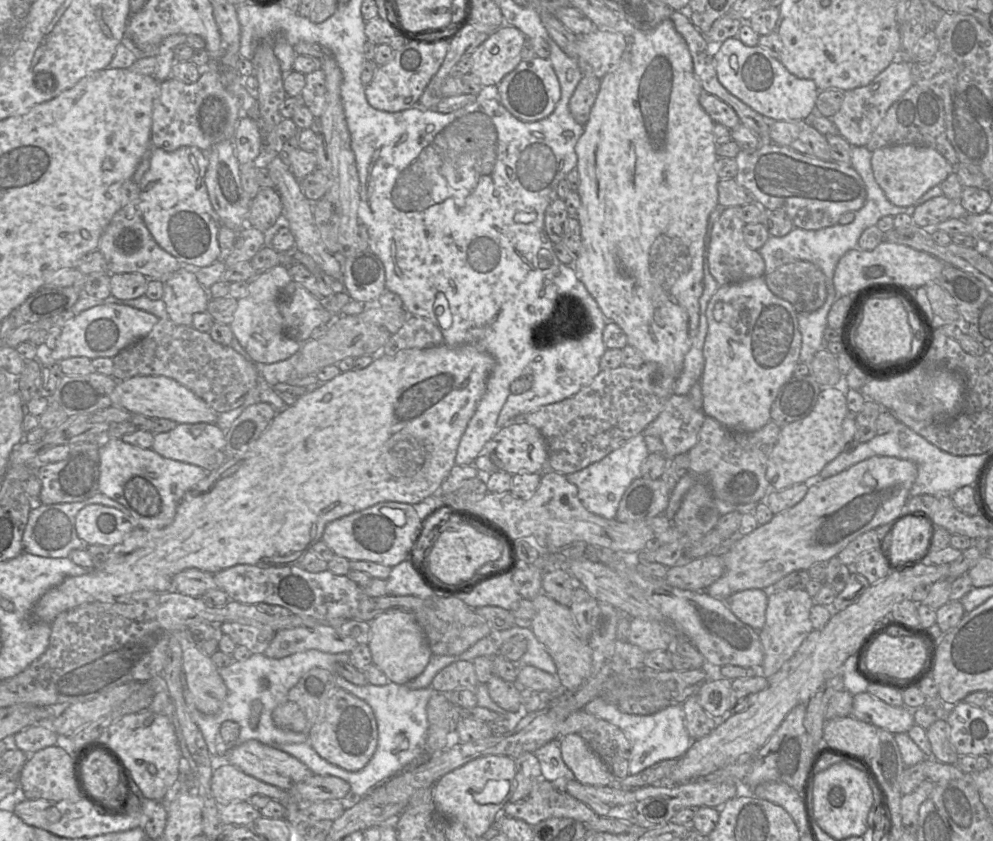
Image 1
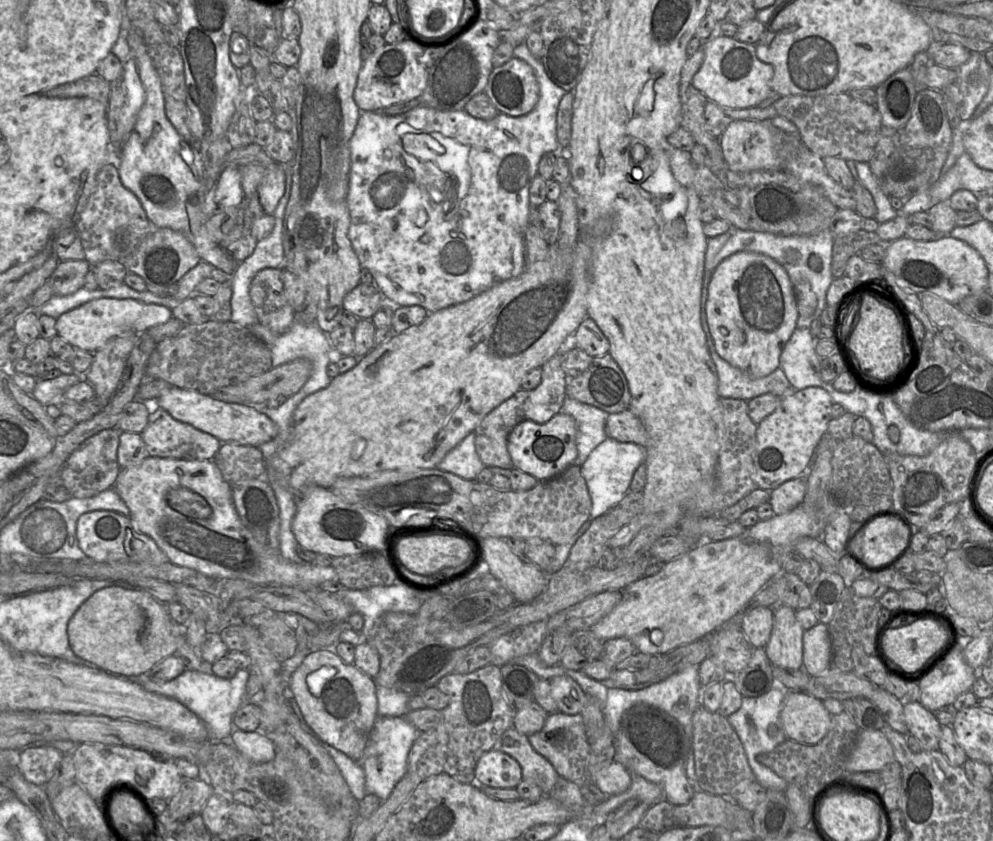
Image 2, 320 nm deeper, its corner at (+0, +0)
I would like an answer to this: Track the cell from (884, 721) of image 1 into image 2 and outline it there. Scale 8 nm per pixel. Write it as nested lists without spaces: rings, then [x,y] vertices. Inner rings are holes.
[[[908,701],[903,705],[903,715],[908,733],[919,740],[923,750],[938,749],[942,725],[934,712],[919,701]]]

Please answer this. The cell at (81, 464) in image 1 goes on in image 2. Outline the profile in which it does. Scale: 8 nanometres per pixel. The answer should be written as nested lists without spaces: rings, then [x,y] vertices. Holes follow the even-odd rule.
[[[118,428],[102,430],[86,439],[70,454],[60,470],[59,478],[71,497],[91,498],[114,487],[122,469],[117,457],[121,432]]]

